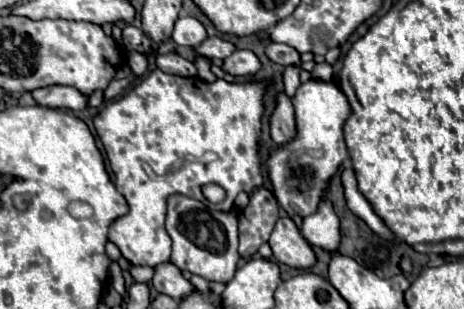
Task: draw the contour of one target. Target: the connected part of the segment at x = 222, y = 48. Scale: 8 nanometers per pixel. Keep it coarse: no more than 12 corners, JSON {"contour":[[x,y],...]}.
{"contour":[[206,38],[194,48],[198,56],[224,60],[234,44],[222,38]]}

